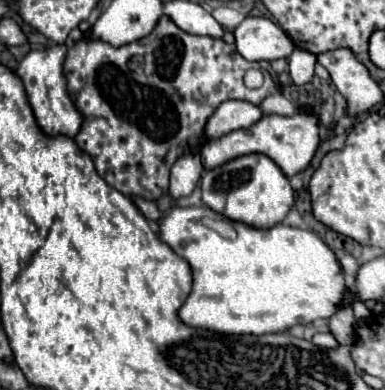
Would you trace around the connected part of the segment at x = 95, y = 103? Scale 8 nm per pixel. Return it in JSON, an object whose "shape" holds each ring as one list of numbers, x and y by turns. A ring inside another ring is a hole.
{"shape":[[162,17,150,35,132,41,122,47,112,47,98,39,80,39,68,49,62,71,68,83,68,95,82,115,82,127,76,133,76,145,86,151,98,175,114,189,124,195,140,195,144,199,156,201,168,193,168,175,174,161,200,143,200,133,204,137,204,127,214,109,228,99,242,99,254,105,266,95,276,93,276,83,264,69,264,85,260,89,248,89,244,85,244,73,248,69,260,69,258,63,246,61,236,53,236,47,224,39,190,35,174,25,170,17]]}

